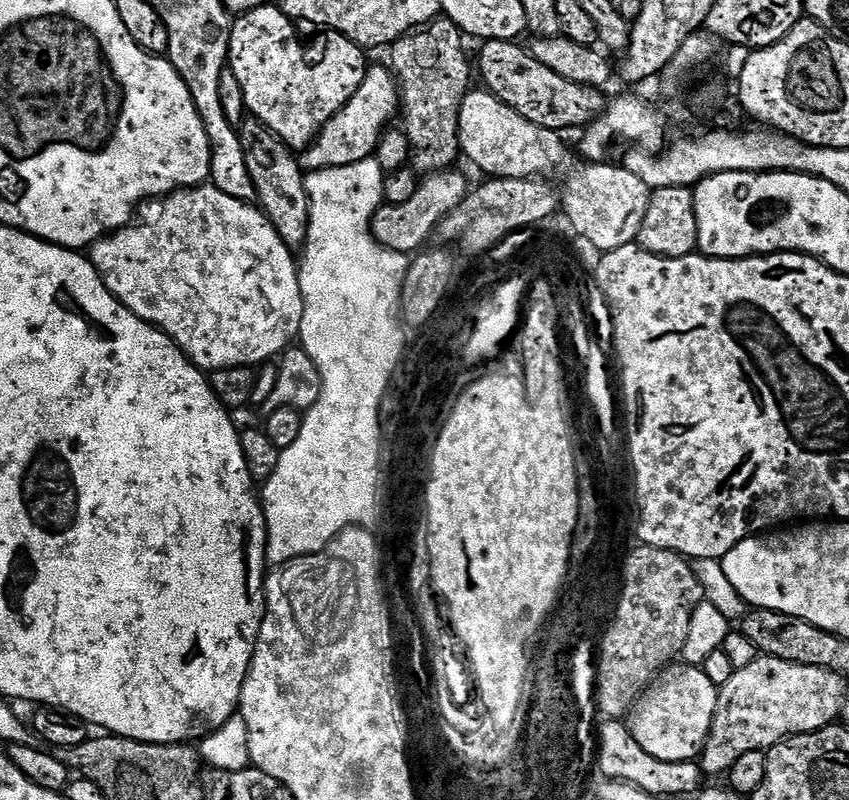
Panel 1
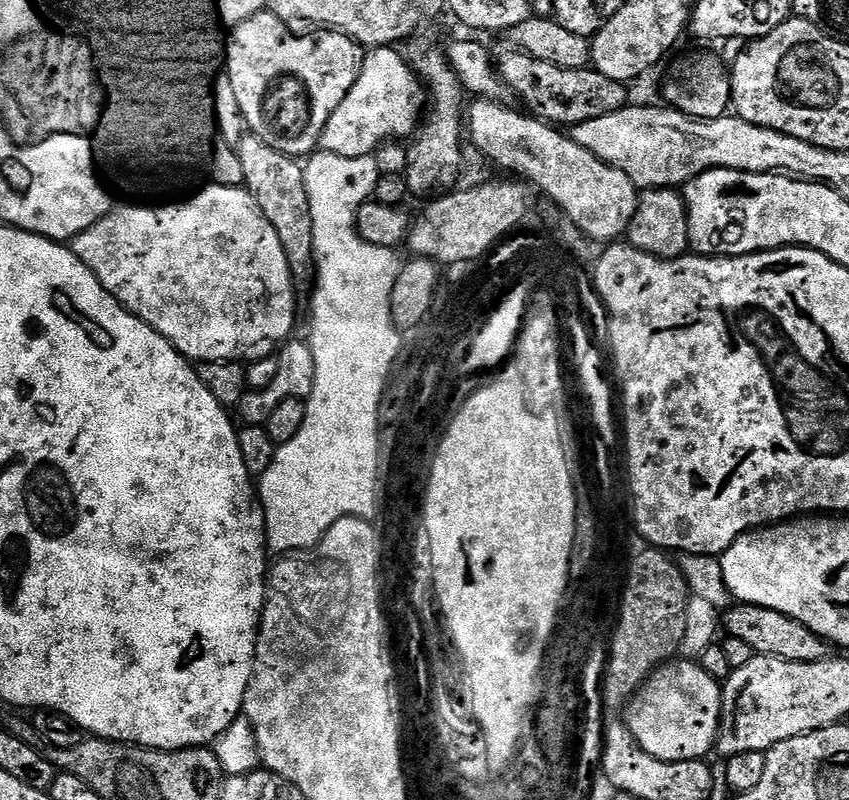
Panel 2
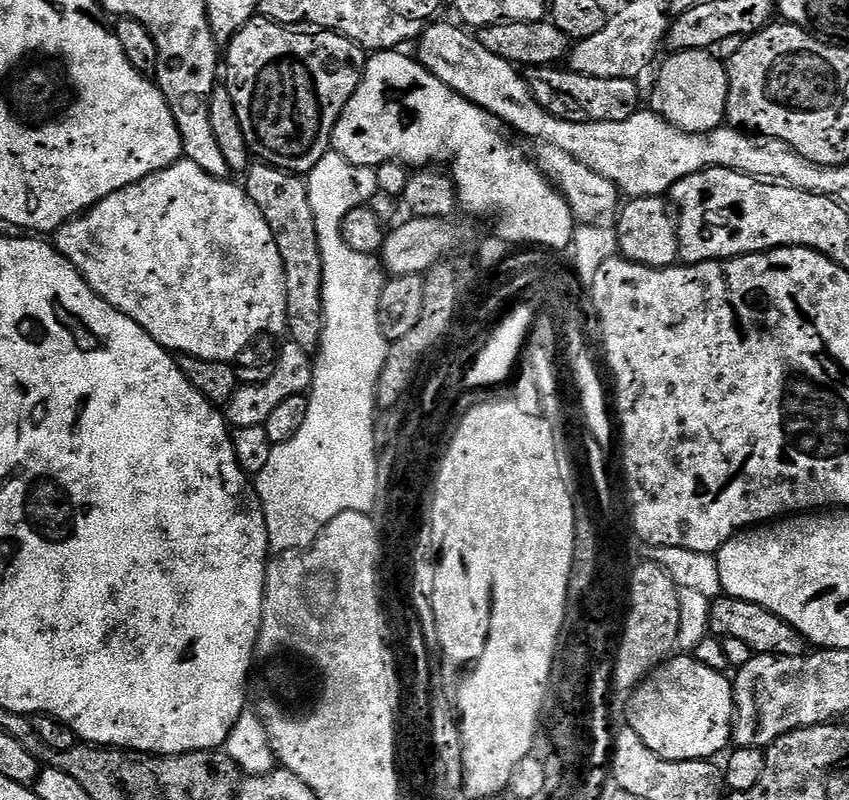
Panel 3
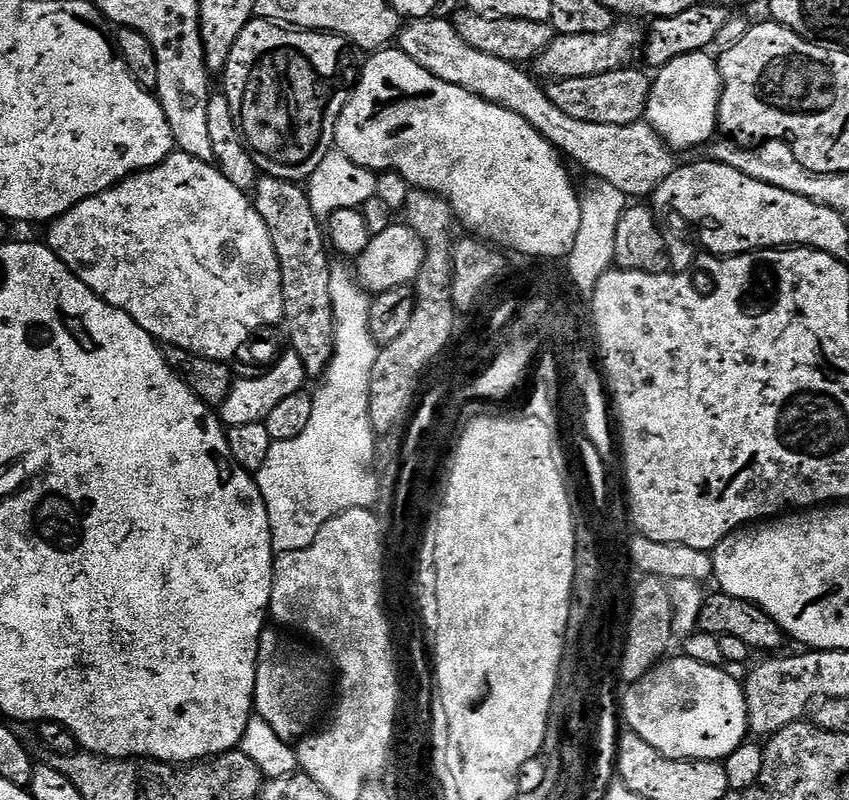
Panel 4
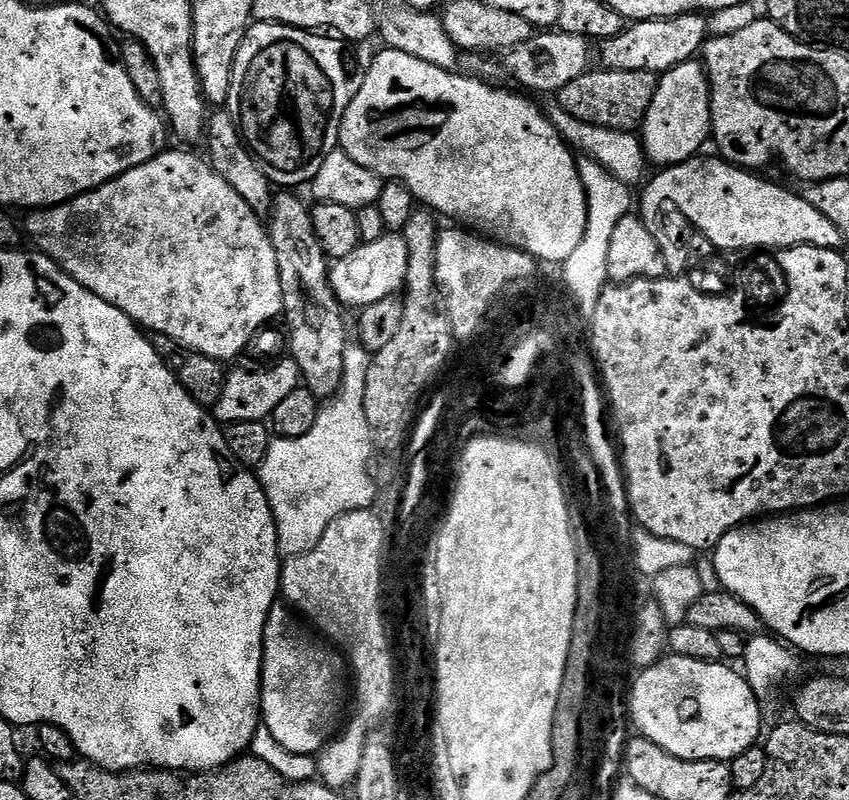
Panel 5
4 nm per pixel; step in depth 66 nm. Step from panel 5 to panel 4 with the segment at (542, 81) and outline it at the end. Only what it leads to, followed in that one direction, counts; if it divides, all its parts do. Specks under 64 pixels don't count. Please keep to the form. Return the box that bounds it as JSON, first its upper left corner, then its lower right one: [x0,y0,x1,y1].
[532,22,642,82]

